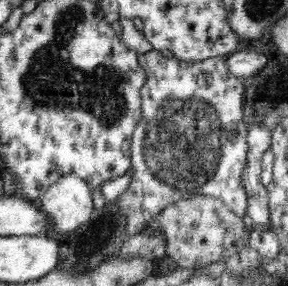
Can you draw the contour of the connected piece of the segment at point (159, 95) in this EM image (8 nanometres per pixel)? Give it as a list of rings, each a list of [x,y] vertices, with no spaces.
[[[151,48],[147,52],[139,52],[137,62],[145,71],[145,84],[140,90],[141,120],[131,136],[133,180],[113,202],[125,219],[126,237],[139,233],[151,216],[167,206],[199,196],[221,200],[237,216],[244,217],[247,213],[247,194],[241,181],[247,154],[244,79],[229,72],[224,56],[187,62],[175,56],[166,58],[161,50]]]

